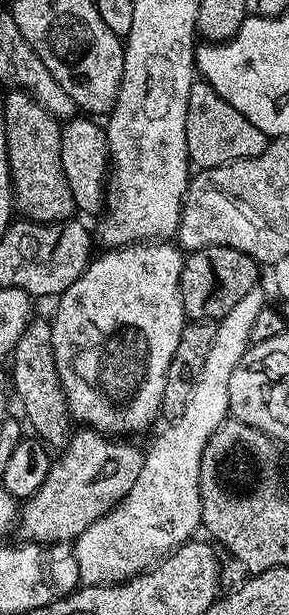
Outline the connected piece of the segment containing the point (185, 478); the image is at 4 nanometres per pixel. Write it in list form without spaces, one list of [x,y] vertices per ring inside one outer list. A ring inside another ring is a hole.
[[[261,286],[252,288],[223,319],[217,320],[216,338],[212,340],[212,349],[208,349],[208,357],[204,357],[204,369],[200,369],[200,377],[192,385],[192,397],[188,400],[188,406],[180,417],[169,420],[166,428],[151,441],[150,447],[145,448],[146,460],[144,469],[140,469],[140,477],[136,477],[136,485],[128,489],[128,493],[120,502],[110,510],[107,515],[101,515],[84,533],[80,533],[78,539],[73,540],[72,546],[76,565],[90,561],[90,555],[98,559],[104,559],[104,582],[123,583],[133,575],[139,575],[142,571],[148,571],[156,566],[160,560],[173,553],[177,547],[191,542],[195,538],[194,530],[202,527],[202,498],[200,497],[200,459],[204,457],[204,449],[216,429],[225,423],[230,415],[230,398],[228,397],[228,381],[232,381],[232,372],[236,365],[244,357],[244,353],[252,346],[252,324],[256,322],[256,316],[267,306],[268,299],[262,292]]]

